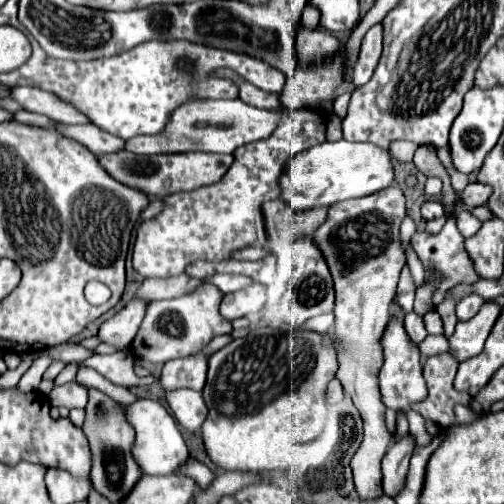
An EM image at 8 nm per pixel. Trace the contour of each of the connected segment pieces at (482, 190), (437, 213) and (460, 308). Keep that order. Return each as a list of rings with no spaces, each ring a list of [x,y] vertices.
[[[471,183],[463,191],[461,199],[463,199],[463,203],[465,203],[467,209],[473,209],[473,207],[485,205],[489,201],[491,193],[493,193],[493,189],[489,189],[489,185],[485,185],[485,183]]]
[[[429,199],[429,201],[425,201],[423,203],[423,207],[421,207],[421,217],[425,219],[425,221],[431,221],[431,219],[439,219],[439,217],[443,217],[443,205],[439,203],[439,201],[435,201],[435,199]]]
[[[469,295],[469,297],[465,297],[463,301],[457,303],[457,317],[459,317],[461,321],[471,319],[471,317],[479,311],[481,305],[483,305],[483,299],[481,299],[479,295]]]

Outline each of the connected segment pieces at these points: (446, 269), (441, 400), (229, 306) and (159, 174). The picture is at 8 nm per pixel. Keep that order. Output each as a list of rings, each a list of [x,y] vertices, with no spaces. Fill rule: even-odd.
[[[447,219],[443,231],[437,233],[437,235],[429,235],[429,233],[425,233],[425,231],[419,231],[419,233],[413,235],[413,247],[415,247],[419,259],[421,259],[423,265],[425,265],[425,273],[429,273],[431,269],[437,269],[439,273],[445,275],[445,281],[439,285],[439,289],[437,289],[437,293],[435,293],[435,303],[441,303],[441,301],[445,299],[445,293],[447,293],[451,287],[455,287],[457,283],[473,283],[473,281],[479,279],[477,273],[473,271],[473,263],[471,263],[471,259],[469,259],[469,255],[467,255],[467,251],[465,251],[465,247],[463,247],[463,241],[465,241],[465,239],[463,239],[463,235],[457,231],[455,219]]]
[[[439,353],[427,359],[425,363],[425,381],[429,395],[425,401],[411,405],[423,419],[433,421],[437,427],[447,429],[455,425],[455,405],[469,405],[469,393],[461,393],[453,387],[453,379],[457,373],[457,361],[451,353]]]
[[[253,283],[249,287],[243,287],[235,293],[227,293],[223,297],[221,303],[221,315],[225,319],[237,319],[237,317],[247,317],[247,315],[255,315],[261,307],[261,299],[263,299],[263,285],[261,283]]]
[[[129,151],[105,153],[97,161],[113,179],[139,189],[151,197],[167,197],[167,193],[193,191],[203,185],[217,183],[233,163],[233,155],[219,153],[161,153],[161,155],[133,155]]]

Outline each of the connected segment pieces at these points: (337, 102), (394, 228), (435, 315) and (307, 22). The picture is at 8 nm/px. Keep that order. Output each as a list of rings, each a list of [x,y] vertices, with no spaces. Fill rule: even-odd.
[[[345,93],[337,97],[333,102],[333,114],[343,119],[348,110],[351,94]]]
[[[389,187],[389,189],[381,189],[381,193],[373,193],[369,197],[359,197],[357,201],[349,199],[349,201],[341,201],[337,205],[333,205],[329,209],[329,217],[327,221],[311,235],[319,249],[323,251],[333,281],[335,281],[335,337],[339,339],[339,371],[337,371],[337,379],[341,381],[341,385],[347,389],[347,393],[351,395],[355,407],[359,409],[363,423],[365,423],[365,437],[363,443],[359,447],[359,451],[355,453],[355,457],[351,459],[351,469],[353,469],[353,477],[355,477],[355,487],[357,493],[361,495],[361,501],[367,499],[375,499],[381,491],[381,459],[385,457],[389,445],[391,445],[391,437],[389,431],[385,427],[385,405],[381,401],[379,395],[379,383],[377,383],[377,371],[383,363],[383,353],[381,353],[381,335],[385,331],[385,325],[391,317],[391,301],[395,297],[395,289],[397,289],[397,281],[399,281],[399,273],[405,267],[407,259],[401,247],[401,237],[399,237],[399,225],[401,221],[407,217],[407,209],[405,209],[405,195],[399,187]]]
[[[432,309],[423,316],[428,334],[444,335],[443,321],[436,309]]]
[[[306,4],[303,10],[303,19],[301,19],[301,25],[305,25],[305,29],[315,29],[319,23],[319,11],[311,5]]]

